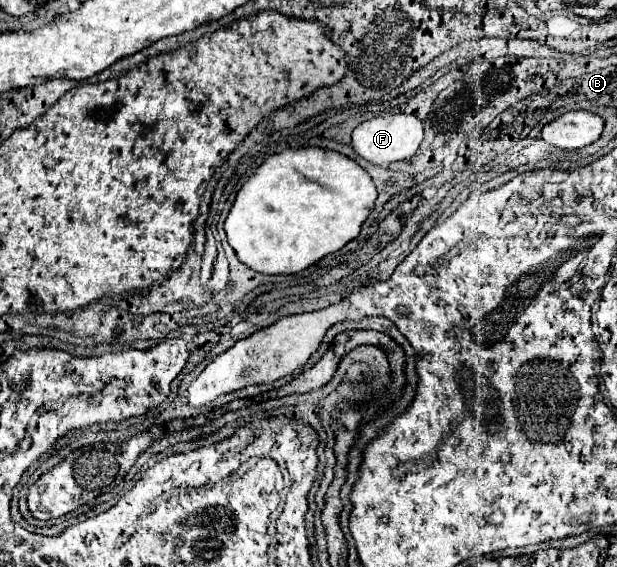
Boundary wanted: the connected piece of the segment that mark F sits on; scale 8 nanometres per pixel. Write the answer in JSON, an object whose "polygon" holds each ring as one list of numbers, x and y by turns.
{"polygon":[[397,113,397,115,379,115,375,119,363,121,361,125,355,127,353,131,353,149,359,157,363,157,369,163,387,167,395,161,403,161,415,155,417,147,423,141,423,121,419,121,415,115,405,115,405,113]]}

